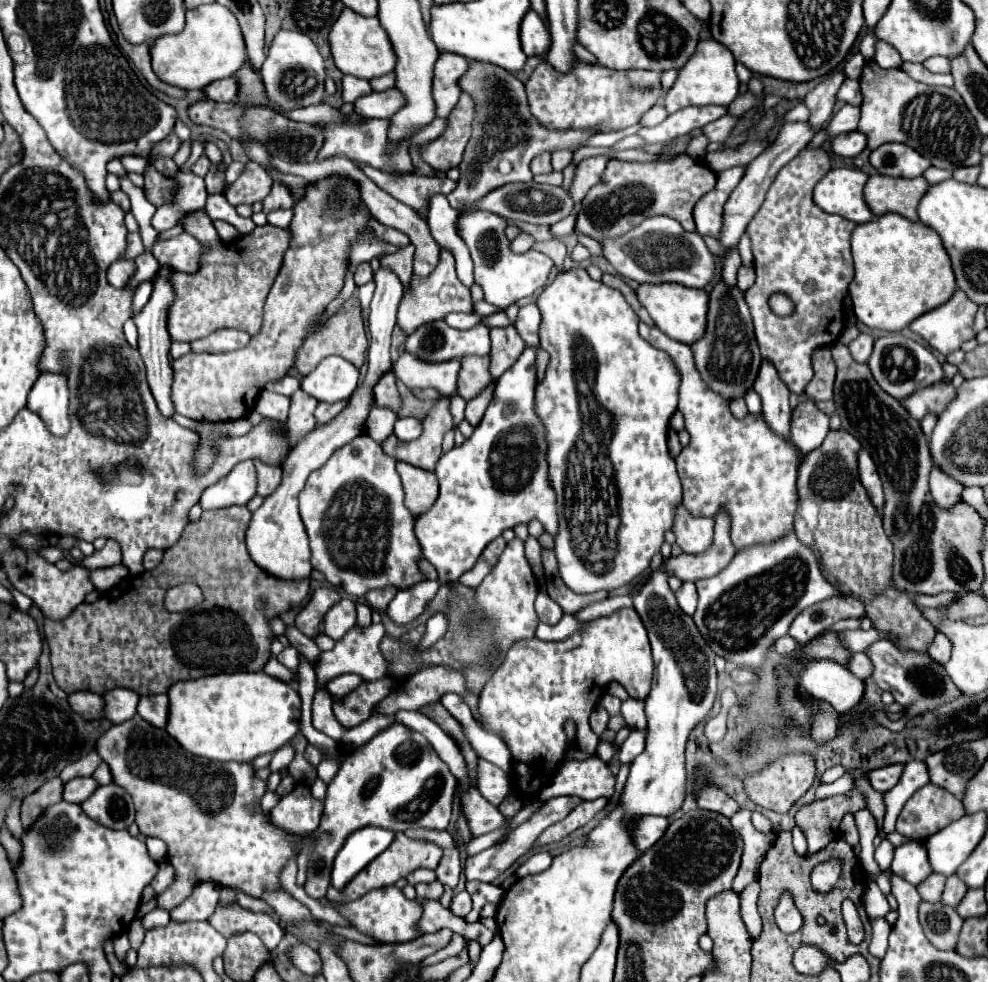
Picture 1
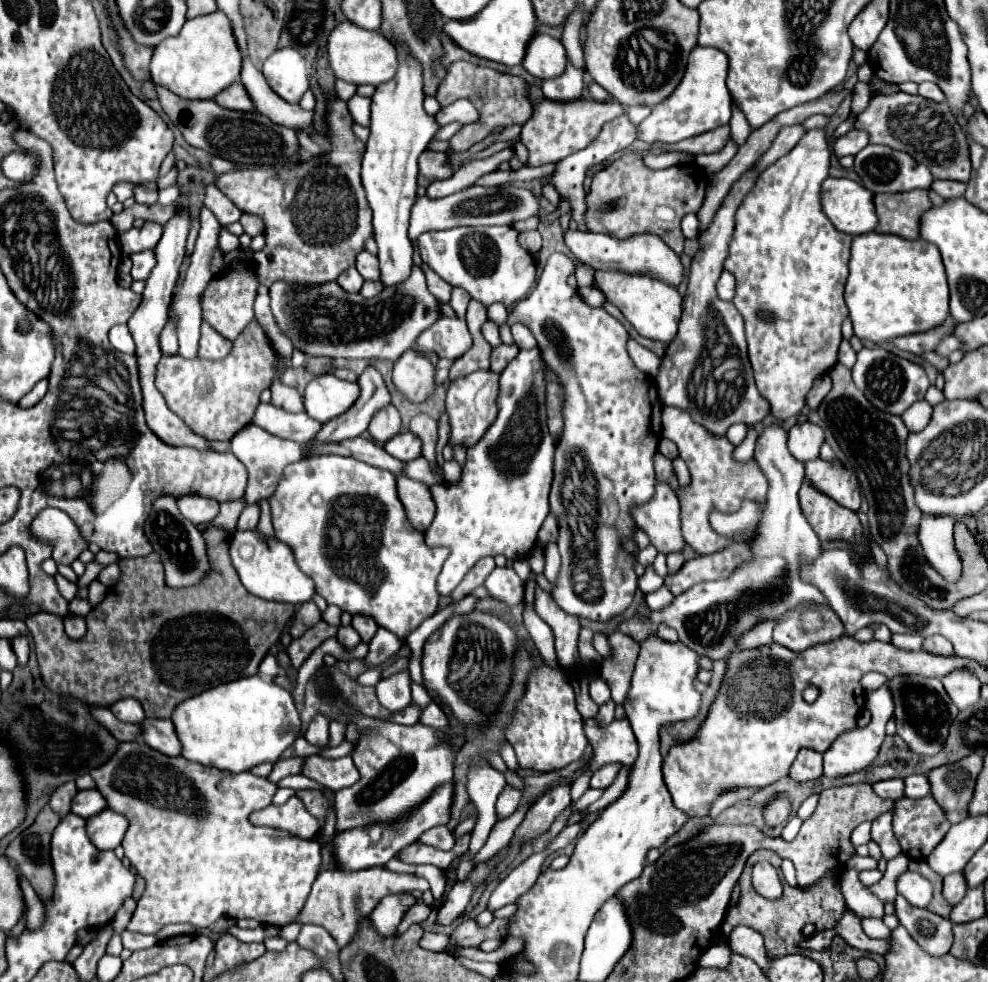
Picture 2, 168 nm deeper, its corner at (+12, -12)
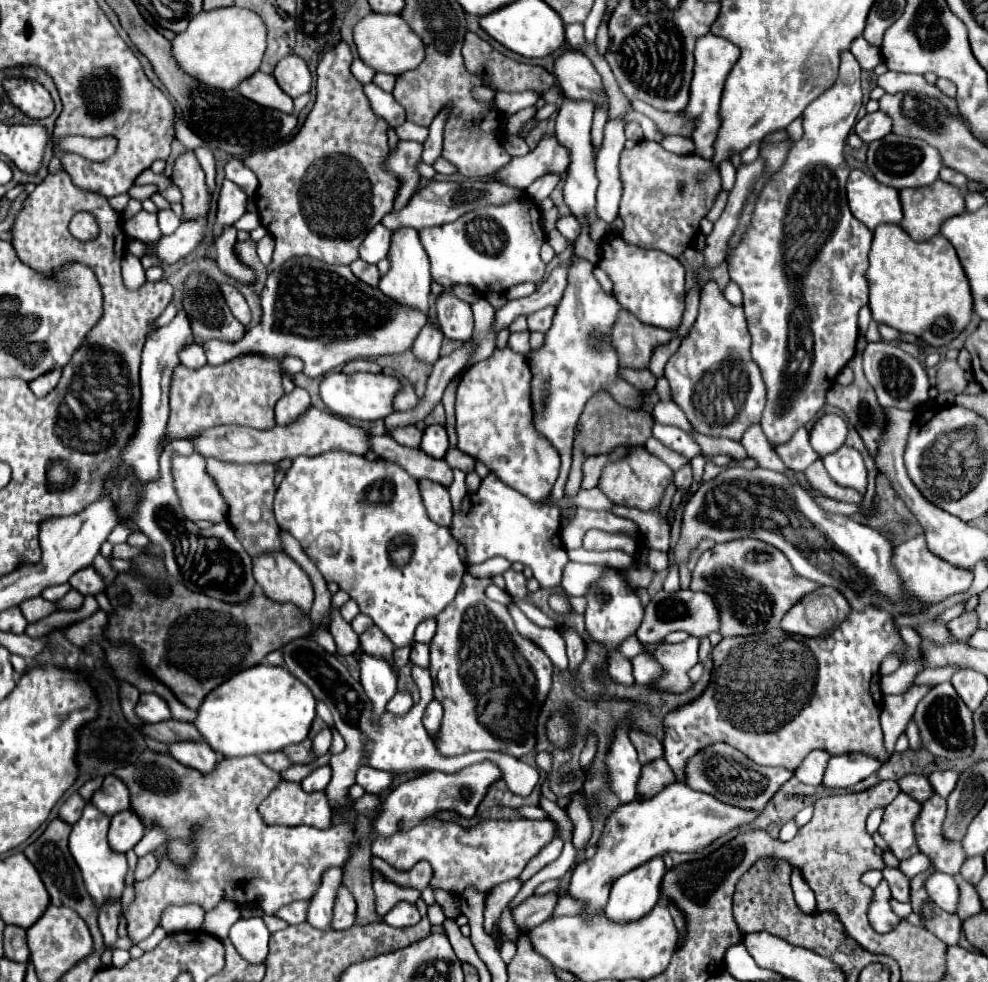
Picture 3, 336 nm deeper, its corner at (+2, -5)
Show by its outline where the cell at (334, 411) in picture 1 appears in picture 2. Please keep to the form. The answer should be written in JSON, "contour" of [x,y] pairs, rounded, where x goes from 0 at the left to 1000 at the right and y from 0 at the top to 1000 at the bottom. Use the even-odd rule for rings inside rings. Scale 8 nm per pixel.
{"contour":[[[263,411],[259,415],[257,432],[273,440],[275,444],[289,446],[289,448],[300,448],[302,452],[310,452],[320,444],[320,440],[326,436],[324,430],[316,428],[310,420],[287,420],[275,411]]]}

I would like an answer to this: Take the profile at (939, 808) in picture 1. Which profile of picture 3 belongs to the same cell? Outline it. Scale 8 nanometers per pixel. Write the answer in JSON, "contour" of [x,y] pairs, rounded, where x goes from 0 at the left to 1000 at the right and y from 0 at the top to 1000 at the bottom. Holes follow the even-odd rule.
{"contour":[[[941,812],[933,818],[933,824],[925,836],[925,848],[929,865],[941,873],[945,885],[966,891],[972,887],[974,877],[978,875],[972,858],[960,854],[953,846],[957,834],[957,814]]]}

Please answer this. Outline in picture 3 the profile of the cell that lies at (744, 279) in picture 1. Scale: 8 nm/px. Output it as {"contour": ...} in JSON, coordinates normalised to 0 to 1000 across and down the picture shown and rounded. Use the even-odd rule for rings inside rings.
{"contour":[[[739,286],[733,294],[733,302],[741,309],[741,311],[751,311],[751,296],[747,294],[747,290],[743,286]]]}

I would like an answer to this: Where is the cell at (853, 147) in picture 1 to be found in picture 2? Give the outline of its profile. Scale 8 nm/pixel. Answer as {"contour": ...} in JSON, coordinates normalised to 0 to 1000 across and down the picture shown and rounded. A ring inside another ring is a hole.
{"contour":[[[860,132],[858,136],[850,138],[846,145],[844,145],[844,157],[848,161],[852,159],[858,159],[858,157],[868,157],[874,149],[879,149],[879,134],[874,132]]]}

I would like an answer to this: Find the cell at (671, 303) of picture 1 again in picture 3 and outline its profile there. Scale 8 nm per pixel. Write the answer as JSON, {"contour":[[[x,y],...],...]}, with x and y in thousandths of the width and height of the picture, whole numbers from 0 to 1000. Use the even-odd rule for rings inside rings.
{"contour":[[[615,237],[609,247],[609,264],[605,272],[621,288],[621,300],[630,307],[630,313],[644,321],[652,331],[684,337],[692,321],[692,272],[686,264],[672,256],[648,254],[634,249],[623,237]]]}

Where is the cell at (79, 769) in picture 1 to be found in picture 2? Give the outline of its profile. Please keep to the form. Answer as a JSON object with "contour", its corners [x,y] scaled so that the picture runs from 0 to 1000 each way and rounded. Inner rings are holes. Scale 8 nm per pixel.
{"contour":[[[69,796],[69,798],[61,800],[61,802],[53,809],[53,813],[51,813],[51,823],[53,823],[59,831],[65,833],[67,829],[71,829],[71,819],[73,819],[73,813],[77,811],[77,807],[79,807],[79,802],[77,802],[75,796]]]}

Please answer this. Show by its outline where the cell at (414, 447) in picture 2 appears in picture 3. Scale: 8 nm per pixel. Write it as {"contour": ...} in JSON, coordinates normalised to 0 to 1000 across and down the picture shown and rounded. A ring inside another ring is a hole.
{"contour":[[[433,433],[429,437],[427,449],[425,449],[425,457],[429,461],[433,461],[435,465],[449,465],[451,457],[453,457],[451,437],[447,433]]]}

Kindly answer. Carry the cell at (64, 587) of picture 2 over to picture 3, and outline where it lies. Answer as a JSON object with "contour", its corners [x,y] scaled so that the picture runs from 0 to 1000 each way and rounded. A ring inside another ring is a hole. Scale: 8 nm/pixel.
{"contour":[[[71,600],[61,612],[59,612],[59,620],[79,620],[85,614],[85,606],[79,604],[77,600]]]}

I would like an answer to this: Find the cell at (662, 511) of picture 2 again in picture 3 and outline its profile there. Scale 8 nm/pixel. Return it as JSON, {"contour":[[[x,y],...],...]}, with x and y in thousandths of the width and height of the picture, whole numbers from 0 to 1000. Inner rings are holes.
{"contour":[[[642,455],[634,467],[630,467],[626,471],[617,471],[611,476],[609,486],[605,490],[605,496],[623,514],[642,516],[648,520],[662,520],[670,514],[670,508],[674,504],[674,498],[676,498],[680,486],[682,486],[682,480],[678,480],[674,471],[670,471],[660,461],[656,461],[652,455]]]}

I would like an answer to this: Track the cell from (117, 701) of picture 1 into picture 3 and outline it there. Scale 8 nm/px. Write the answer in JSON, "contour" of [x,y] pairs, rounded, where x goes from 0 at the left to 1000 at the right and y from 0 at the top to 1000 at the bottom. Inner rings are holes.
{"contour":[[[144,706],[136,724],[146,736],[160,736],[174,730],[168,714],[164,714],[164,710],[156,706]]]}

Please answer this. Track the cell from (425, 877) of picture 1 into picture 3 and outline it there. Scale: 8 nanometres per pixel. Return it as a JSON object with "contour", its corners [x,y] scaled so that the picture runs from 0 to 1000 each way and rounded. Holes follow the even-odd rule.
{"contour":[[[441,905],[439,913],[441,919],[447,924],[452,935],[462,936],[465,933],[463,931],[466,929],[466,918],[463,912],[460,913],[450,906]]]}

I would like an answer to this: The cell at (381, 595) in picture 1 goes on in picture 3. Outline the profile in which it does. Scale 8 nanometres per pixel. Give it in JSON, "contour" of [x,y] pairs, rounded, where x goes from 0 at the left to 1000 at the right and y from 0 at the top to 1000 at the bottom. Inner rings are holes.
{"contour":[[[377,636],[372,643],[368,643],[364,647],[364,661],[374,665],[374,667],[385,667],[391,669],[397,675],[397,663],[399,657],[397,653],[387,645],[387,641],[383,641],[381,636]]]}

